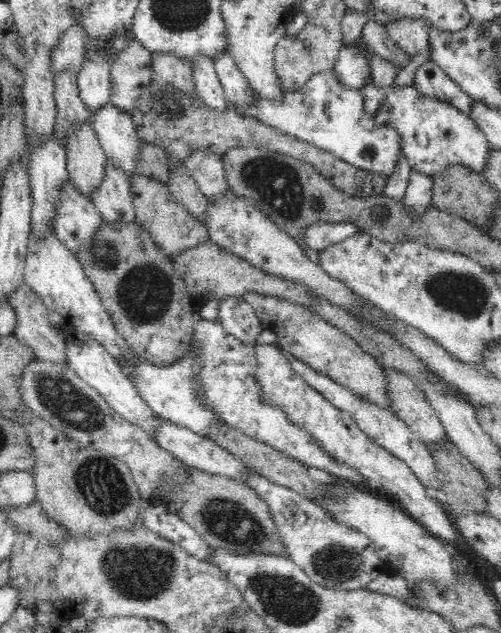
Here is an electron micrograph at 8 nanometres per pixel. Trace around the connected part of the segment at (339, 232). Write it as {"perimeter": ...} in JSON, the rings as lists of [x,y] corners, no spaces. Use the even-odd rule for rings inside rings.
{"perimeter":[[[317,221],[305,229],[303,243],[311,249],[323,251],[333,243],[339,243],[359,232],[357,224],[348,221],[337,223]]]}

